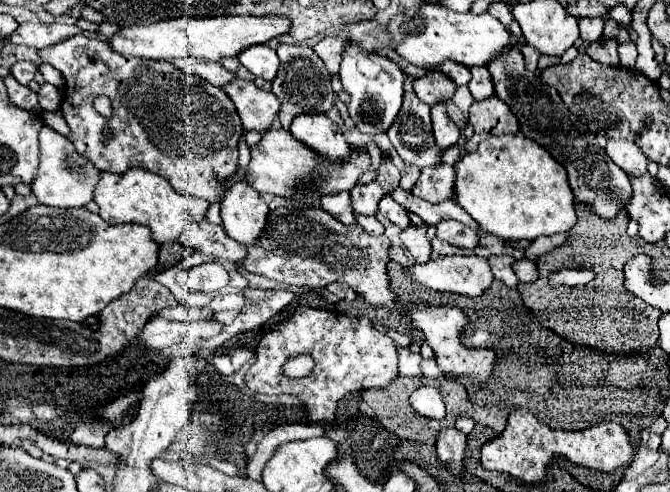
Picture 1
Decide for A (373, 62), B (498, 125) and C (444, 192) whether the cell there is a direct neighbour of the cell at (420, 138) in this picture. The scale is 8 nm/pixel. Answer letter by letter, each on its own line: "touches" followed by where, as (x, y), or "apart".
A: touches (400, 108)
B: apart
C: touches (431, 165)

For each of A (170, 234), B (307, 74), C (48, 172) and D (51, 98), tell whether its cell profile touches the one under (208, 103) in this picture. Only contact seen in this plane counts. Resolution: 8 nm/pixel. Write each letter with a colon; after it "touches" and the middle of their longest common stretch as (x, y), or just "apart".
A: touches (162, 177)
B: apart
C: touches (84, 156)
D: touches (62, 98)

